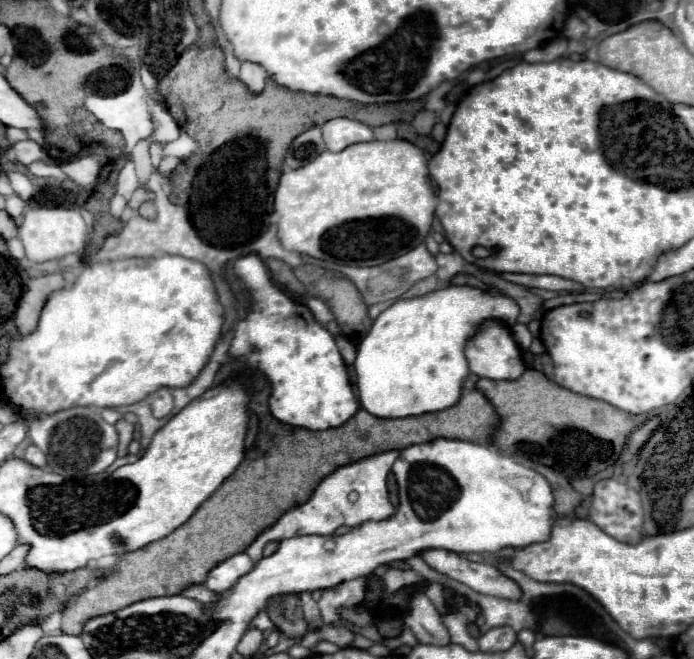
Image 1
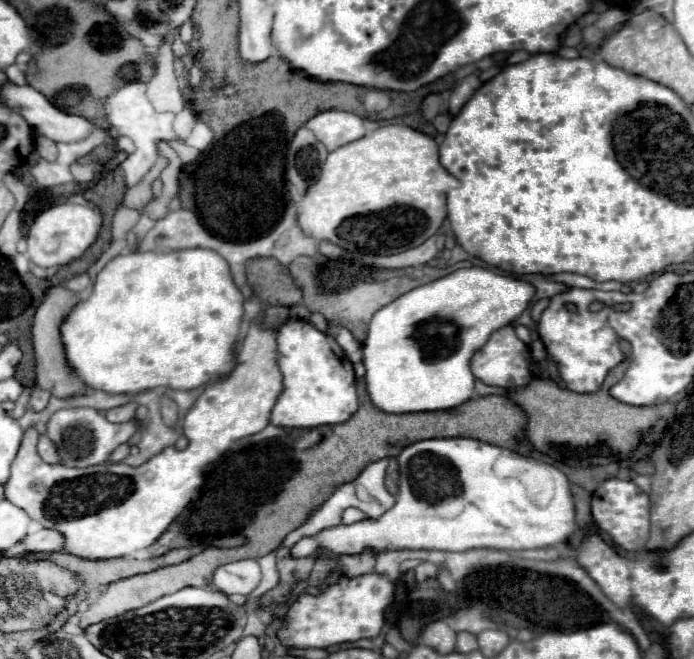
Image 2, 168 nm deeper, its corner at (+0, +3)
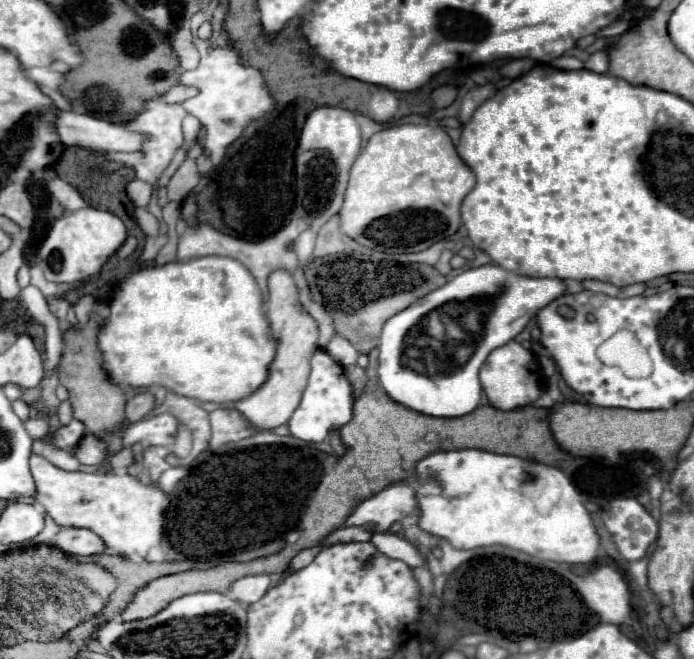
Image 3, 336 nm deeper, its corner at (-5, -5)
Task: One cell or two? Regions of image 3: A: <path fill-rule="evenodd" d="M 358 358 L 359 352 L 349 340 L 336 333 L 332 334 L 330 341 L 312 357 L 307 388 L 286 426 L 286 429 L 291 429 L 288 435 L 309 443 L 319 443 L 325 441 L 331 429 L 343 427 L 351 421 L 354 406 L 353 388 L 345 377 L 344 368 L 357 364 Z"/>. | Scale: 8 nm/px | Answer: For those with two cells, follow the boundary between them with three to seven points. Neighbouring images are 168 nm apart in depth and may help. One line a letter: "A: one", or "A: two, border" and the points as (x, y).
A: two, border (322, 350), (333, 359), (343, 368)

